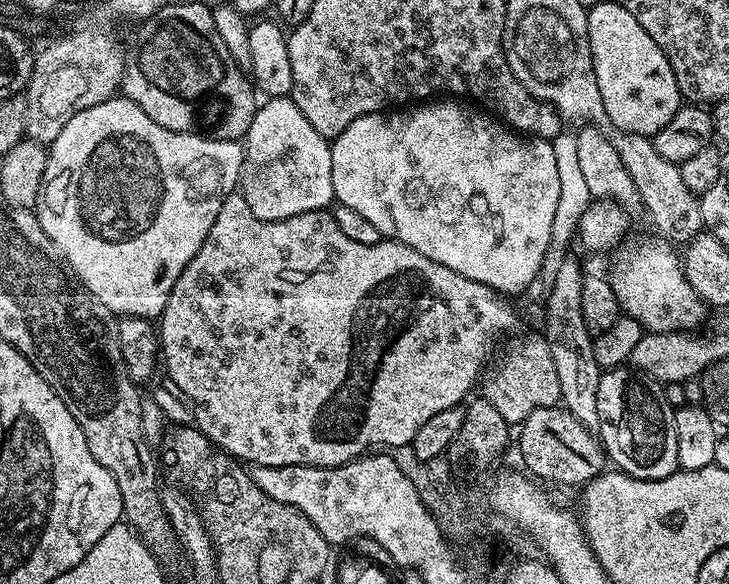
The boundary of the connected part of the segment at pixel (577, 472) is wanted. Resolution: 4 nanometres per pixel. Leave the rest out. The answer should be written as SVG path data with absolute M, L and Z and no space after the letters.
M563 406L534 410L523 424L519 425L518 432L520 432L520 456L525 464L523 467L537 481L545 480L540 481L545 485L582 486L593 476L600 475L605 467L606 457L599 439Z

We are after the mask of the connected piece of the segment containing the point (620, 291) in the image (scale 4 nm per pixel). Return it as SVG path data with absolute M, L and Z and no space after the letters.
M663 238L655 239L640 240L637 244L630 245L629 248L621 247L620 256L612 260L610 279L614 294L620 303L620 311L623 315L634 318L640 323L641 329L648 332L692 332L699 329L703 325L700 323L704 320L706 305L698 298L698 294L694 294L694 286L686 282L684 266L677 249Z

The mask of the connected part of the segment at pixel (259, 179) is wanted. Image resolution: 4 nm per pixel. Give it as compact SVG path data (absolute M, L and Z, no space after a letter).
M274 96L265 99L257 107L242 143L244 165L240 171L238 191L246 198L246 206L254 210L254 216L259 220L285 220L303 212L322 212L336 200L329 141L318 134L310 122L306 122L306 114L302 114L302 110L298 110L298 106L289 97Z

